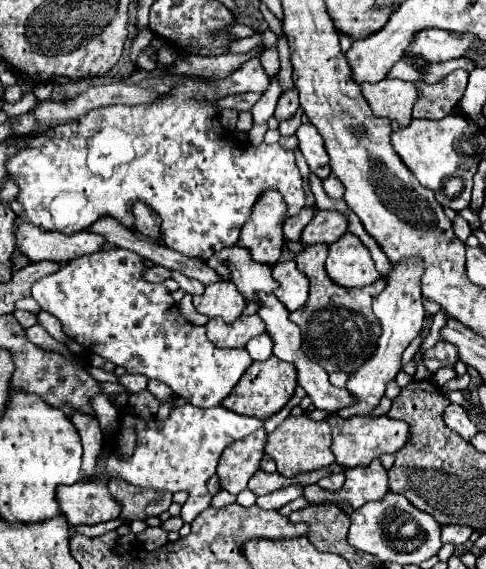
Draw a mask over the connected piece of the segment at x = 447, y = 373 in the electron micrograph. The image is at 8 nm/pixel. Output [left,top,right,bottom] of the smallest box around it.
[432,366,456,388]

